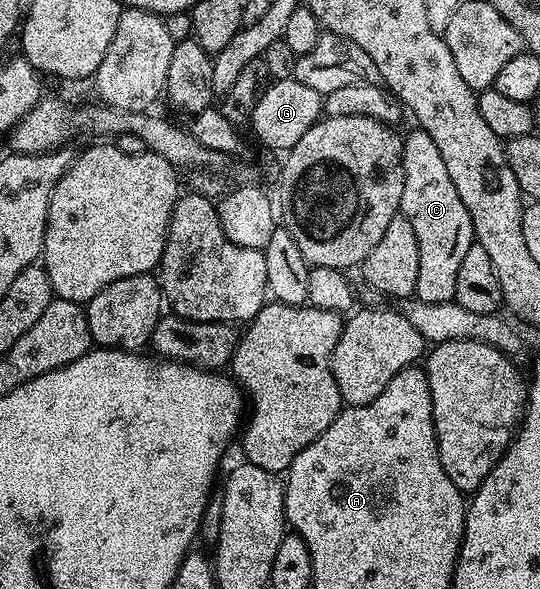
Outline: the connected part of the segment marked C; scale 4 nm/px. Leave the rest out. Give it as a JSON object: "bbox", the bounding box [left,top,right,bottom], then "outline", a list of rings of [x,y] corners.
{"bbox":[400,129,475,302],"outline":[[[423,129],[413,131],[403,138],[403,200],[400,213],[411,220],[415,240],[419,240],[419,280],[415,291],[419,302],[451,302],[457,297],[455,280],[459,280],[459,264],[467,256],[467,248],[475,244],[471,216],[451,184],[447,164],[435,148],[435,140]]]}

